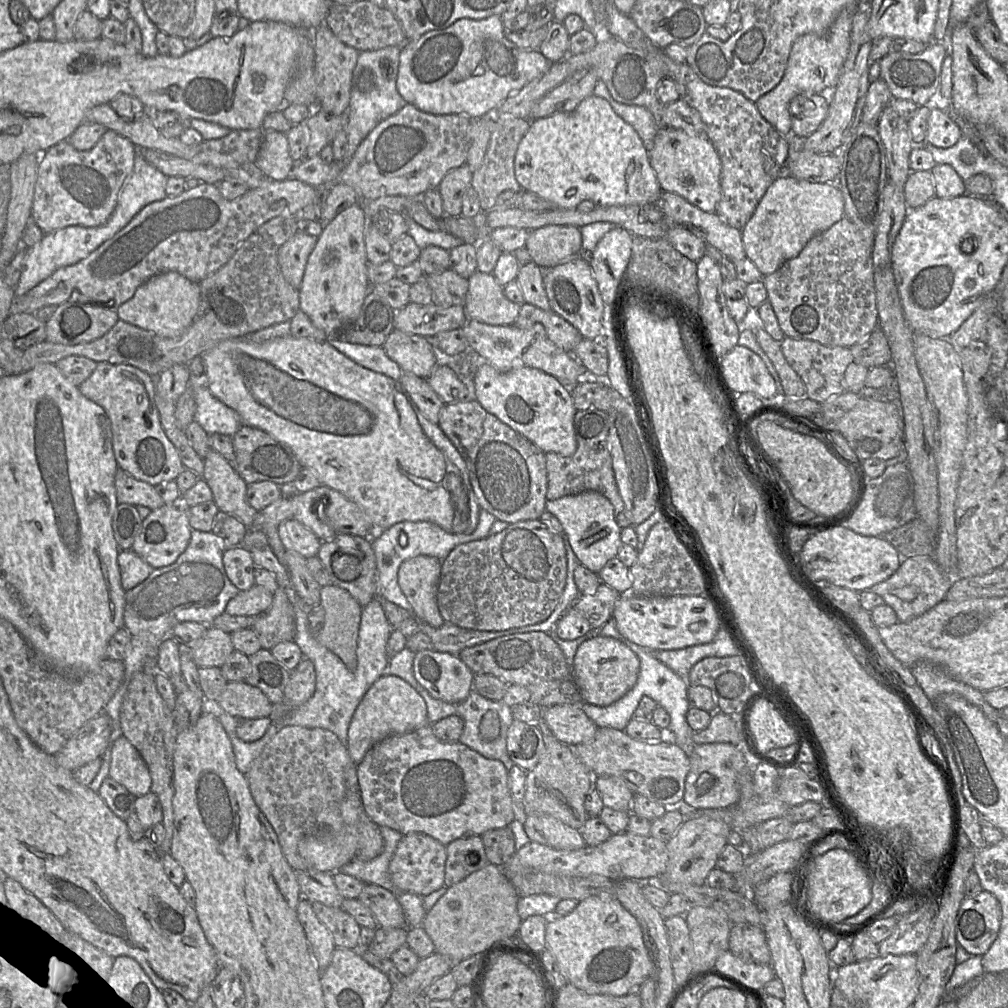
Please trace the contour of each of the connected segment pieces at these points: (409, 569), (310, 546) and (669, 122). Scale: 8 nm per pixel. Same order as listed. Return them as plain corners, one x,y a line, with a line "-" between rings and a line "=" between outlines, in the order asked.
420,555
402,562
398,570
399,587
412,606
414,616
435,628
445,622
437,605
441,567
440,559
=
294,518
279,524
278,535
286,550
295,551
306,559
317,556
322,544
312,531
=
681,98
663,105
662,123
664,126
683,130
690,136
707,137
699,112

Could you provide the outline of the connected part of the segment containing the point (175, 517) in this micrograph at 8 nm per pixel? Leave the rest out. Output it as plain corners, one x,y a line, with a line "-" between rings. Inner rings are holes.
179,502
164,504
152,510
142,521
141,530
136,536
131,550
143,558
153,568
161,568
174,563
184,552
191,538
192,528
186,506

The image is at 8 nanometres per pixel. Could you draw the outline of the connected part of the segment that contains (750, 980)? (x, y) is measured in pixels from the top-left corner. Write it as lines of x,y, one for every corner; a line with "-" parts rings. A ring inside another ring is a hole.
730,950
721,953
714,967
729,974
747,986
762,990
764,986
775,978
771,964
758,964
746,961

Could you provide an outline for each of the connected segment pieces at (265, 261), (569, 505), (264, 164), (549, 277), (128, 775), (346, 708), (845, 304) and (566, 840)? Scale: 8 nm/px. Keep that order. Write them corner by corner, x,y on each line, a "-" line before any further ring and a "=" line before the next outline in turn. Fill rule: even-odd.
280,215
265,222
250,234
225,264
198,283
200,289
198,309
192,324
181,335
173,338
162,337
118,319
103,336
90,342
64,345
45,340
25,349
21,361
22,370
25,372
42,363
55,364
67,356
78,355
87,357
96,363
129,364
147,372
152,377
157,377
173,365
189,363
192,358
223,340
246,337
274,324
290,321
299,310
299,292
284,278
278,263
278,250
296,232
297,217
=
586,491
552,501
547,500
545,509
560,521
575,556
584,567
598,574
609,560
617,557
623,544
622,529
615,521
613,505
604,495
=
264,131
255,165
268,179
284,180
291,176
296,162
290,155
287,134
=
579,255
574,259
543,269
543,284
553,312
572,324
586,339
596,339
603,327
605,304
589,265
589,260
=
120,736
114,740
109,751
110,778
125,787
136,798
151,792
152,778
149,768
126,737
=
293,596
293,607
296,622
296,634
293,642
298,645
304,658
314,664
315,692
306,703
291,710
274,724
280,727
301,726
326,729
333,732
347,746
348,728
356,708
374,682
388,672
389,659
386,646
393,628
385,616
379,599
375,598
362,607
357,644
357,665
355,669
350,669
336,654
322,646
310,633
307,617
313,607
306,607
306,604
295,596
-
332,714
337,714
335,723
330,719
=
846,217
809,240
798,256
786,261
774,273
764,276
768,301
787,337
817,341
826,346
851,347
864,340
879,325
872,248
874,236
860,230
=
527,815
524,830
531,842
560,850
577,850
586,846
581,831
550,815

